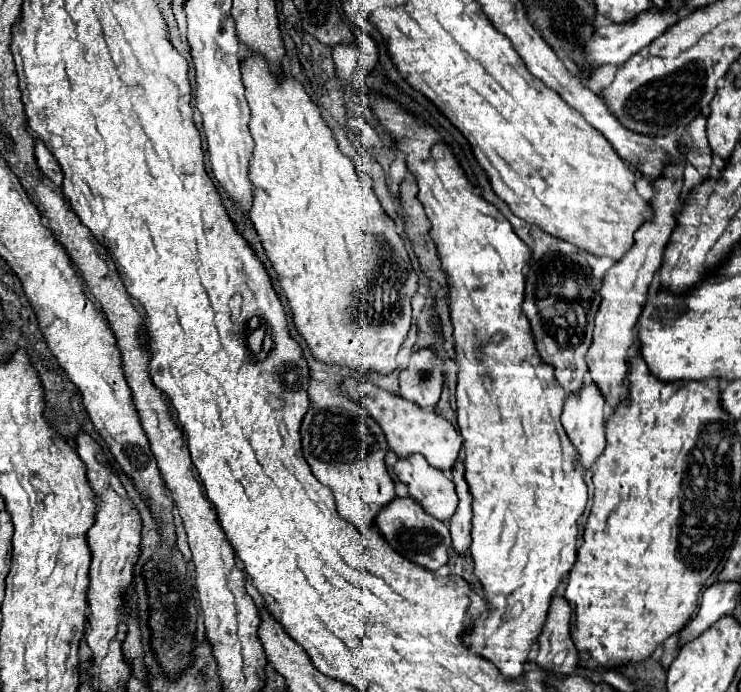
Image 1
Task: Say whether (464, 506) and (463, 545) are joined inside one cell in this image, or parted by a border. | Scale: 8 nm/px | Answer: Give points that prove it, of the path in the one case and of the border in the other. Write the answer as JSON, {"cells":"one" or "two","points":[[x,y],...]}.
{"cells":"one","points":[[464,534]]}

